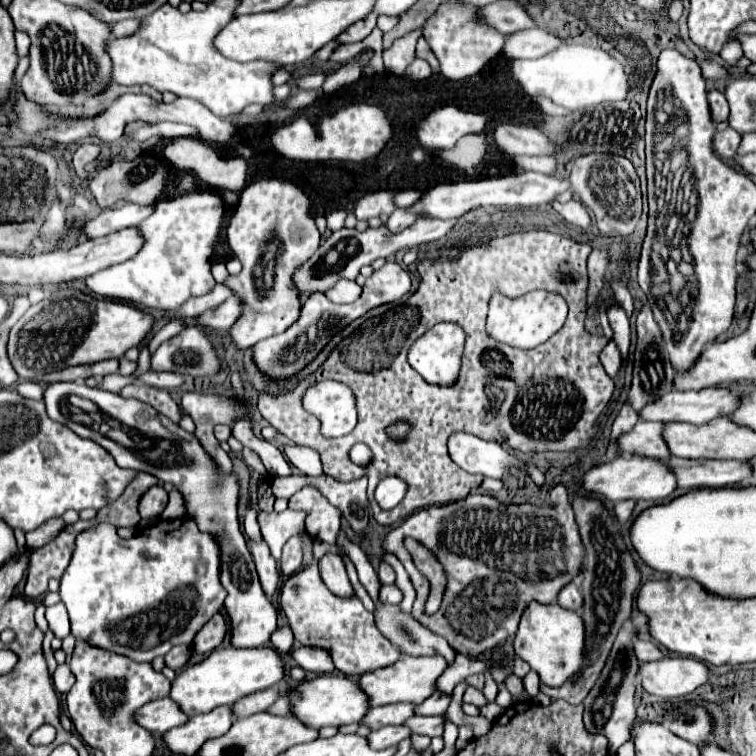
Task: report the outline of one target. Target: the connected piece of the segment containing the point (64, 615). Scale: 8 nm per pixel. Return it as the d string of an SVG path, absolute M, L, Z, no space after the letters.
M52 606L46 610L46 620L50 624L50 630L56 638L66 638L70 634L70 622L68 612L64 606Z

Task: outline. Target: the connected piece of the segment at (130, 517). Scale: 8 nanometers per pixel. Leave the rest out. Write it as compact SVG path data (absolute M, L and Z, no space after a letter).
M138 472L136 478L130 482L130 486L126 488L126 492L106 510L102 510L98 514L98 522L108 522L116 528L122 528L122 526L138 526L140 524L140 514L138 514L138 502L142 498L142 494L154 486L158 480L150 474L144 474L144 472Z

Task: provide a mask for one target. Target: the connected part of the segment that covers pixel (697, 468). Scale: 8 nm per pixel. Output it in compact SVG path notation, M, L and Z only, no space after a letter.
M670 458L680 488L724 488L738 484L754 474L748 462L738 460L686 460Z

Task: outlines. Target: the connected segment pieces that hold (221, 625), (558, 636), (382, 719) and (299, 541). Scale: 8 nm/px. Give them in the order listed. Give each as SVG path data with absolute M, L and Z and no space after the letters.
M218 612L218 614L212 616L212 618L202 626L202 630L194 636L192 650L194 650L196 654L208 654L208 652L212 652L214 648L218 648L218 646L224 642L226 632L228 632L228 626L226 626L224 612Z
M530 604L526 612L522 614L516 638L514 638L514 650L516 656L530 664L534 672L538 672L540 682L546 686L562 686L568 678L588 668L592 662L586 656L584 648L586 640L586 628L584 620L578 612L564 610L558 604Z
M410 702L388 704L388 706L372 708L362 722L368 724L372 730L378 730L378 728L388 726L388 724L404 724L414 714L416 714L416 704L410 704Z
M306 532L298 534L298 536L292 536L286 544L284 544L284 552L282 552L282 560L280 560L280 568L282 568L282 574L288 578L292 576L294 572L298 572L304 562L302 562L302 556L304 556L304 542L310 540L310 536Z

